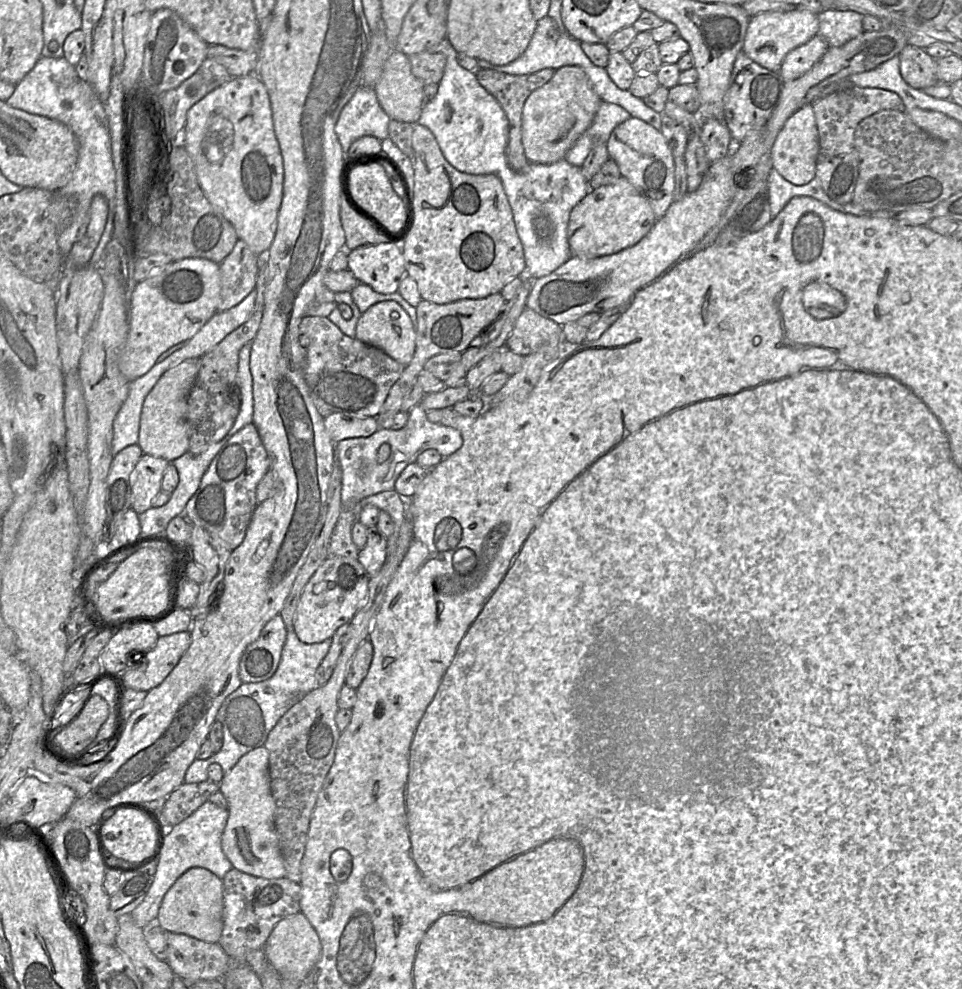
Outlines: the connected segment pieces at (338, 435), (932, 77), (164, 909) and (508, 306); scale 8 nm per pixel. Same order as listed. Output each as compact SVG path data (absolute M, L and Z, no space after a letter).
M344 413L325 417L324 426L334 444L347 438L368 437L379 429L376 417L357 417Z
M907 45L899 54L900 74L904 81L915 89L923 89L940 82L936 60L925 49Z
M192 867L182 874L162 899L156 923L167 932L218 943L223 929L223 881L210 870Z
M524 276L524 283L513 299L505 303L501 315L462 353L461 363L457 366L446 387L464 383L468 371L484 357L497 349L505 347L506 339L512 332L515 322L526 307L526 300L530 292L532 280Z

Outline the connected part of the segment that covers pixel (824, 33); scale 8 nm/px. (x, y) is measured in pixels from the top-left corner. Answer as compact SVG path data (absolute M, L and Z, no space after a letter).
M824 10L818 15L818 34L826 40L828 47L839 47L860 35L863 30L863 15L856 11Z

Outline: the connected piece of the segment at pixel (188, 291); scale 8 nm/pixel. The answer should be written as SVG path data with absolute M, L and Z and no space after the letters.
M184 258L171 262L162 267L160 273L132 284L128 315L129 332L118 359L121 373L129 381L133 381L150 371L159 356L169 348L190 340L217 312L220 289L219 264L200 258Z

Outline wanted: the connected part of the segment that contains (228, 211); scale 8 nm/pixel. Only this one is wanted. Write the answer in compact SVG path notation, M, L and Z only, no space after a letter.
M256 74L232 77L195 103L187 112L184 147L194 163L198 183L207 200L232 224L238 238L263 259L277 230L284 167L274 132L269 94L261 79Z

